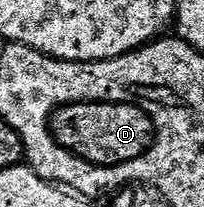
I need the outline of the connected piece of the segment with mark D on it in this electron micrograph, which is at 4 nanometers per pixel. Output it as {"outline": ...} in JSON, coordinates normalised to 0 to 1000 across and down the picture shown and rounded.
{"outline":[[[353,493],[255,536],[255,667],[294,710],[466,802],[559,807],[740,729],[765,609],[706,531],[637,493]]]}

